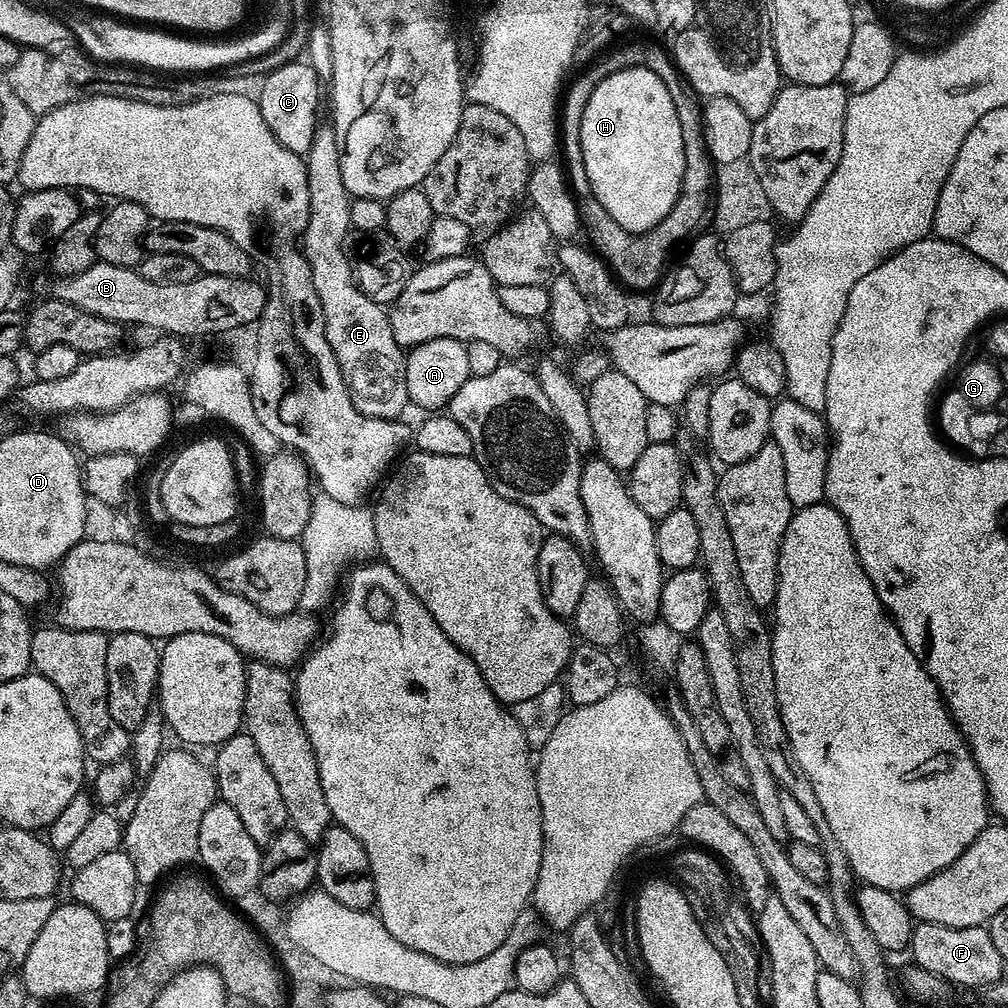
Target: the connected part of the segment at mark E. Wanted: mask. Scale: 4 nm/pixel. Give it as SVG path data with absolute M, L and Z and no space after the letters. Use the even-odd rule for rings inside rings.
M321 123L319 127L317 127L314 138L310 142L310 150L303 155L304 165L306 166L306 186L310 190L310 210L308 211L308 221L304 227L304 234L302 237L302 251L306 258L306 262L310 266L310 274L314 277L314 290L318 290L318 299L322 302L322 314L326 318L326 342L330 342L330 346L336 355L336 361L340 367L340 372L344 376L344 385L348 387L350 402L354 402L354 406L364 416L373 416L374 418L382 418L383 420L394 420L403 417L405 415L403 413L404 407L409 407L410 404L408 391L406 390L406 366L404 365L406 356L400 345L396 343L394 330L390 330L390 322L388 321L385 305L375 304L375 302L356 284L356 277L352 275L352 262L349 253L346 251L346 244L344 248L344 239L347 238L348 232L350 233L350 229L352 228L350 208L352 206L353 197L348 195L346 182L342 182L342 162L340 161L342 140L338 135L338 132L335 132L337 129L333 127L331 123L329 124L330 125Z

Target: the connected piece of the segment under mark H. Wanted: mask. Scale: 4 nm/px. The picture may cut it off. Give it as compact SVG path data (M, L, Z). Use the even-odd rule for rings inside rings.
M630 67L619 68L614 74L610 74L606 78L602 78L602 82L598 82L594 86L594 90L590 94L590 102L586 102L586 106L582 110L581 122L581 150L582 162L585 163L586 176L589 179L589 186L591 188L591 195L596 197L598 202L606 208L607 213L622 226L624 231L633 233L647 232L652 227L656 227L669 214L671 208L674 206L679 197L680 187L682 186L683 178L683 142L681 125L678 120L678 113L675 110L675 102L670 98L670 92L662 79L657 76L654 70L646 67Z

